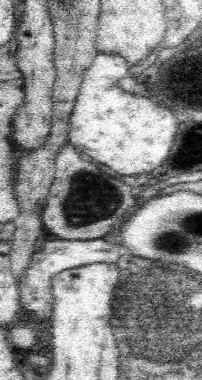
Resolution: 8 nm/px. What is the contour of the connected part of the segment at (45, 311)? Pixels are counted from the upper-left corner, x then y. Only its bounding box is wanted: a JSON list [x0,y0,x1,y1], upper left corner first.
[19,238,124,355]

